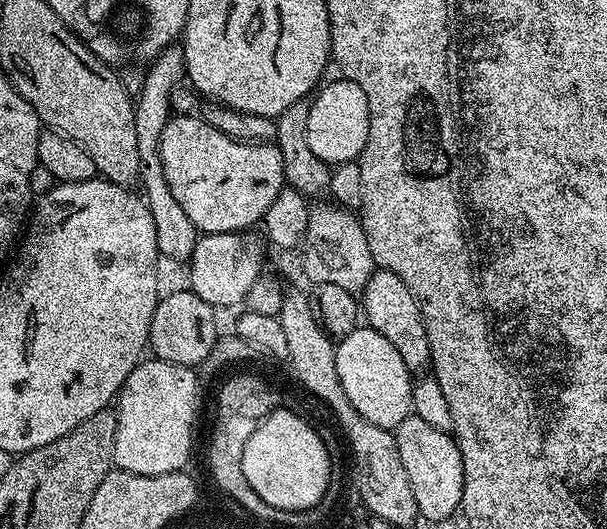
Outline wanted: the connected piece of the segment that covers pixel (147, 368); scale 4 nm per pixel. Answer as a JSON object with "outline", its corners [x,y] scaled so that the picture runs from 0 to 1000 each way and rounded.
{"outline":[[[250,675],[249,684],[244,681],[231,682],[229,690],[219,696],[219,703],[213,703],[213,711],[206,718],[206,726],[196,735],[193,747],[193,832],[189,834],[189,881],[199,888],[211,888],[221,896],[237,896],[239,900],[259,900],[260,896],[277,896],[287,888],[301,888],[306,873],[315,866],[315,819],[321,813],[321,773],[328,767],[328,722],[321,716],[323,701],[313,692],[293,692],[292,688],[278,688],[265,679]]]}

